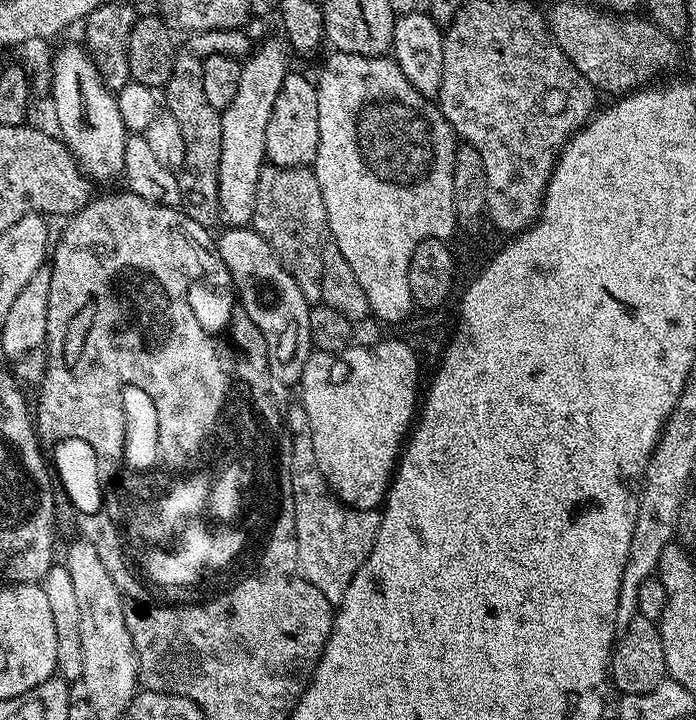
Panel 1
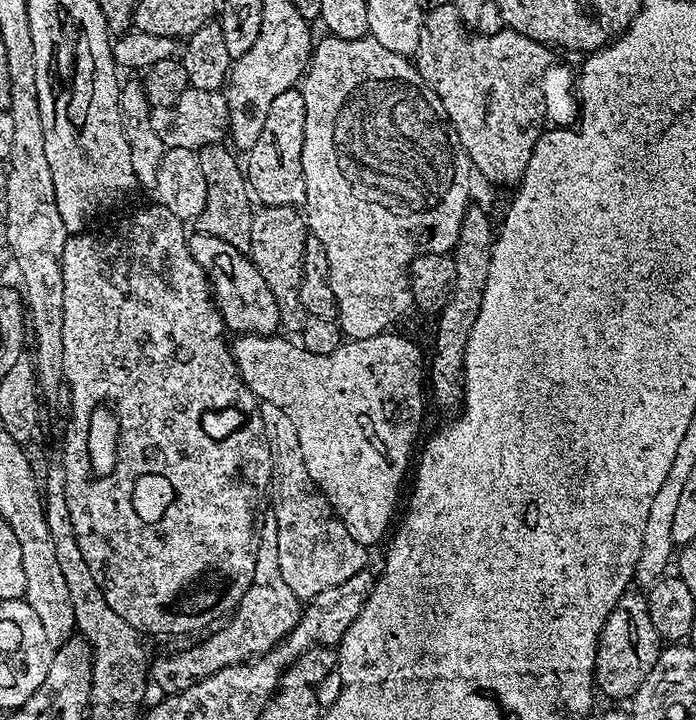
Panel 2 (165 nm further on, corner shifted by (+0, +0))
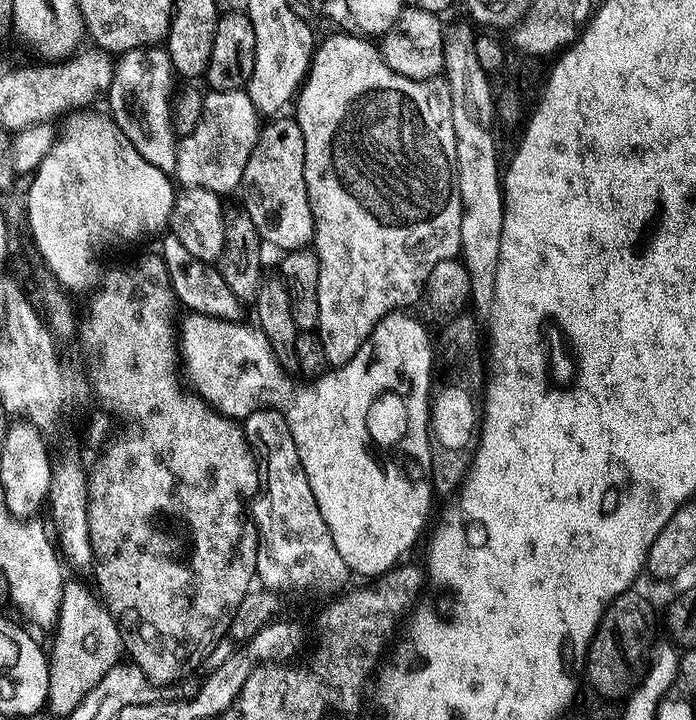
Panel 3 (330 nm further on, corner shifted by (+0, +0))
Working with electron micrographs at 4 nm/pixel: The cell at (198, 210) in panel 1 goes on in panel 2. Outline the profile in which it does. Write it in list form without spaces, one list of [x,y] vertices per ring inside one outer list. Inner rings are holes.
[[[223,143],[208,144],[199,149],[198,155],[202,162],[202,174],[206,174],[206,206],[198,217],[199,231],[210,234],[214,238],[222,238],[222,242],[230,242],[230,246],[234,246],[234,250],[247,254],[250,250],[250,226],[254,215],[254,207],[252,208],[254,197],[250,191],[245,169],[242,167],[241,161],[240,164],[236,161],[237,153]]]

